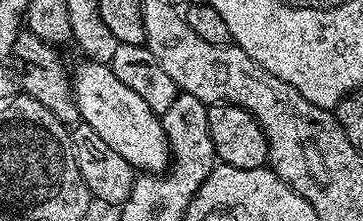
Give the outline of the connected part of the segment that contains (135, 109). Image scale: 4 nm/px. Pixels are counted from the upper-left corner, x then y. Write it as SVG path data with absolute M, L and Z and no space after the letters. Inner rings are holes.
M81 60L77 67L72 67L71 81L73 94L77 98L77 107L81 113L81 122L91 127L95 136L102 138L112 150L119 152L119 156L123 156L123 160L127 160L127 164L131 164L134 171L160 175L170 169L169 141L163 132L160 117L154 110L147 108L147 103L134 90L127 88L127 84L123 84L123 80L115 76L112 66L104 62Z

